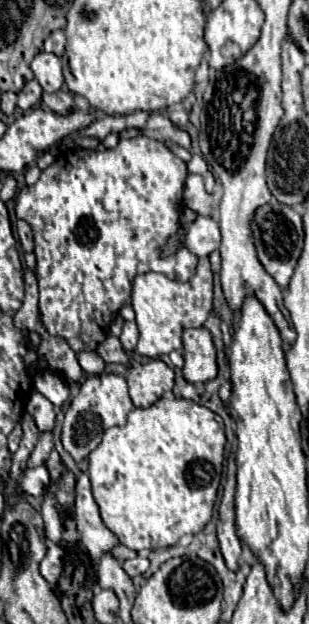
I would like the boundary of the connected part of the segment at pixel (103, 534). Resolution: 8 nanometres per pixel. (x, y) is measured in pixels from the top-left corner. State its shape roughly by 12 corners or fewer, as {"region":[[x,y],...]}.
{"region":[[86,474],[76,480],[74,516],[94,562],[120,544],[106,528]]}

